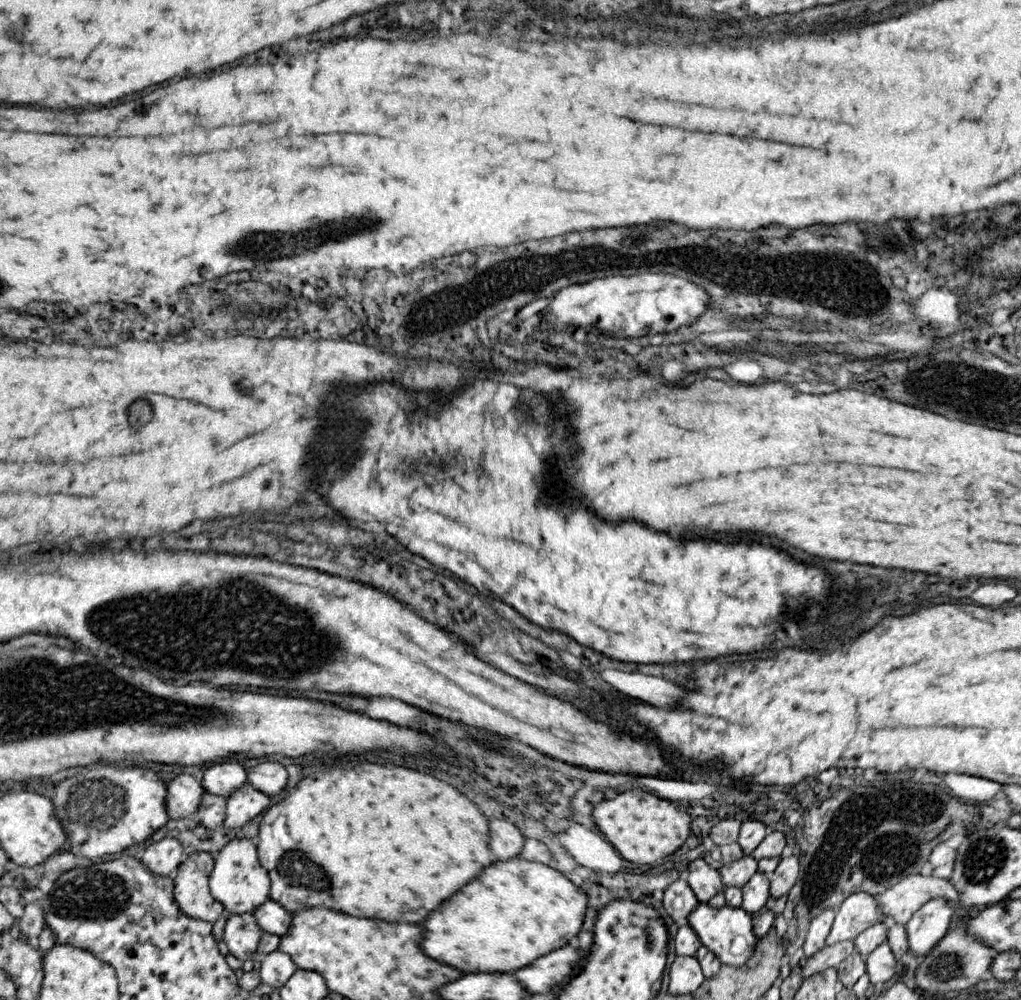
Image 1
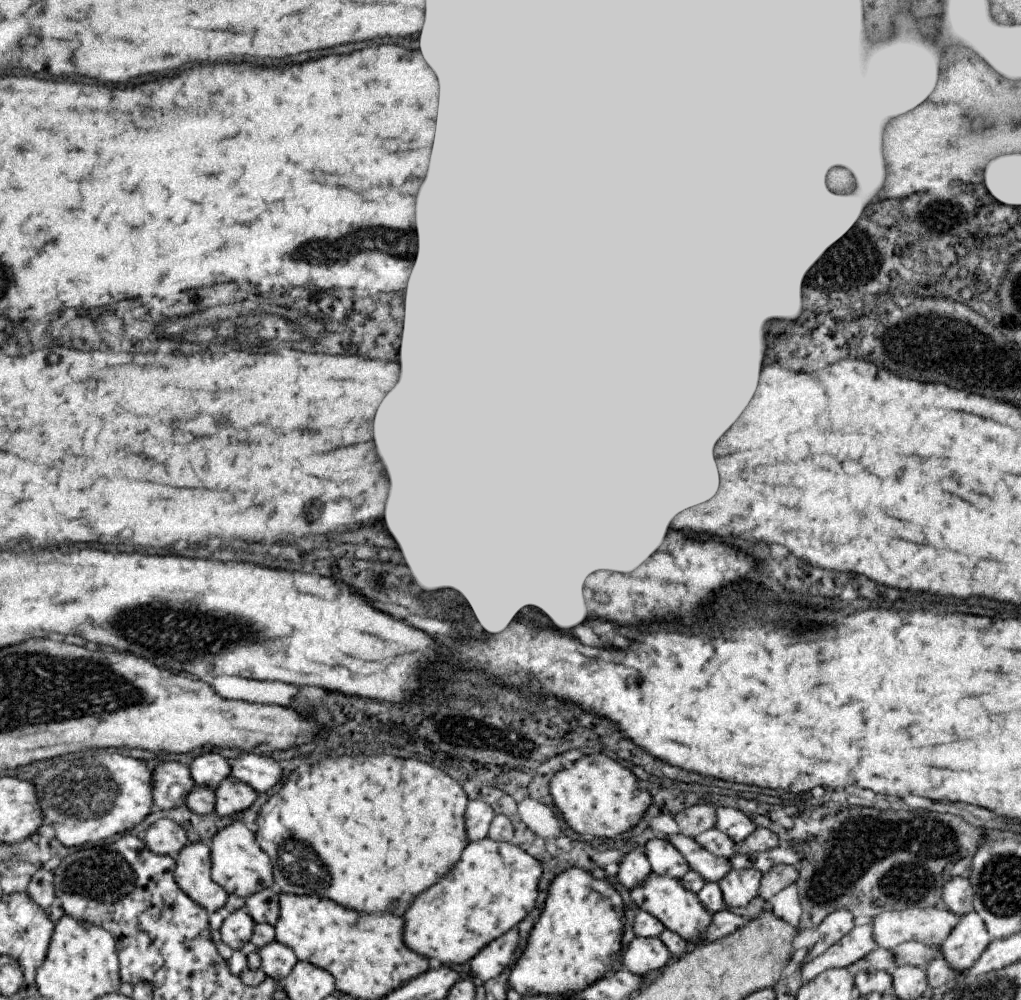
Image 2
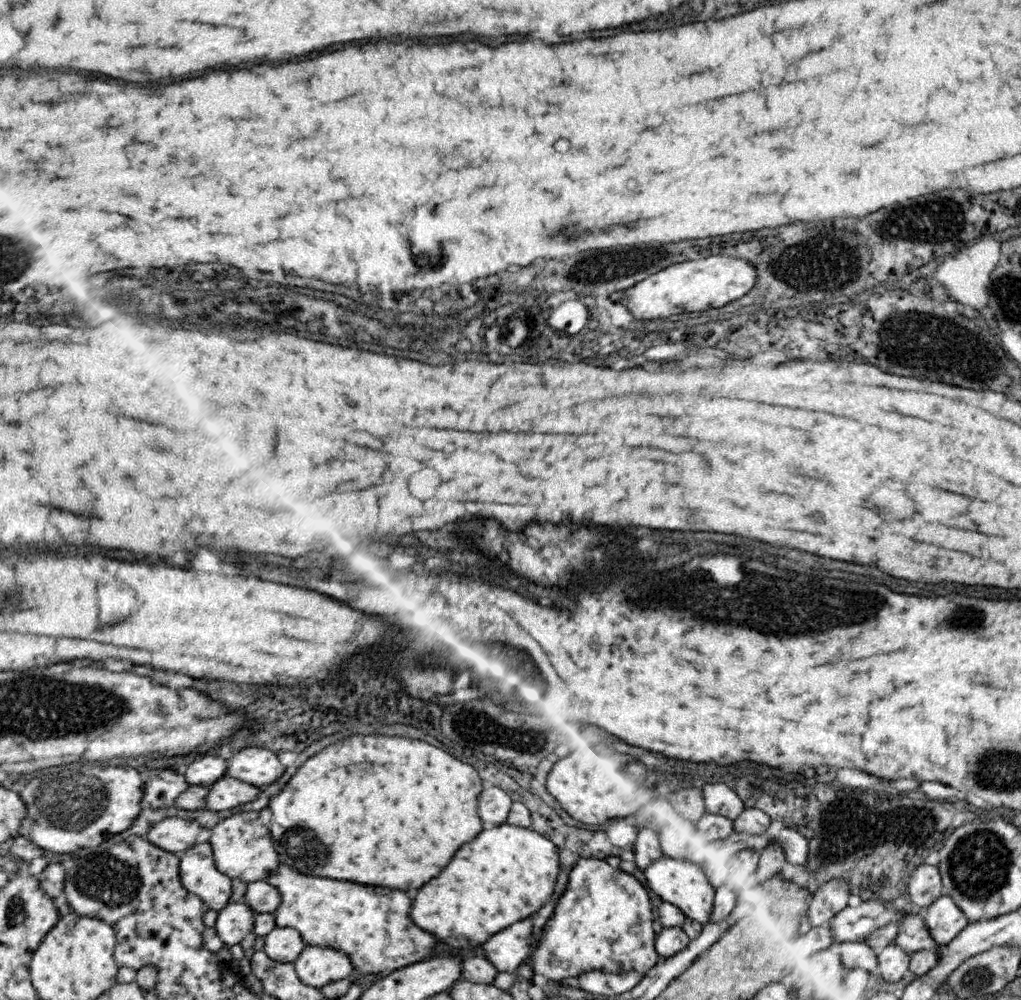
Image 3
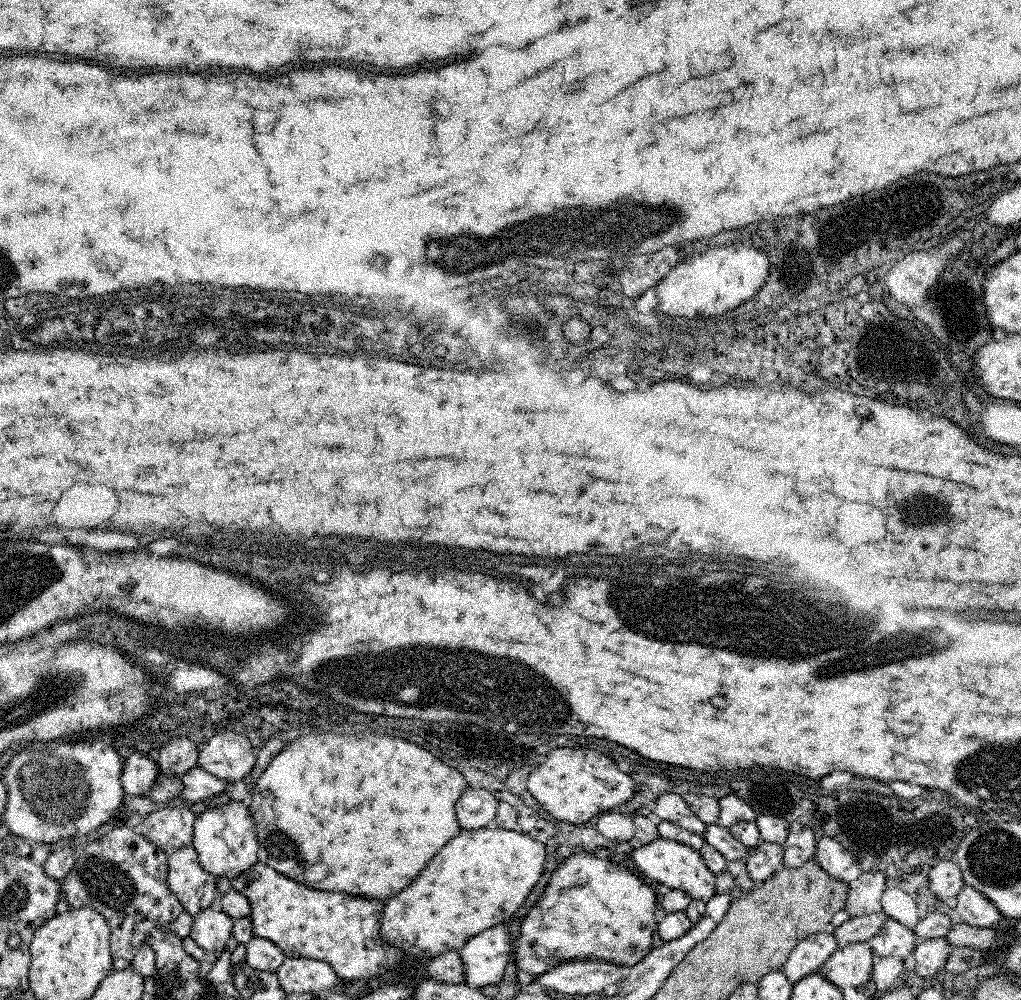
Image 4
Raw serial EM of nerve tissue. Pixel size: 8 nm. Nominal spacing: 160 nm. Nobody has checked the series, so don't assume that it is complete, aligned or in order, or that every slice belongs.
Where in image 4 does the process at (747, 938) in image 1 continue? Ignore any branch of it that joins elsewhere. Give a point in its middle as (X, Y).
(680, 868)

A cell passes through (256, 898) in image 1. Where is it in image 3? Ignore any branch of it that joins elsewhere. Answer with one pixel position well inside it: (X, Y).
(241, 847)

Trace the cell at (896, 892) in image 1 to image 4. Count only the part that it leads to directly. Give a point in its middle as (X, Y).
(861, 930)

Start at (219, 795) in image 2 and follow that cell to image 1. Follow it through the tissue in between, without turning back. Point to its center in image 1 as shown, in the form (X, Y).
(243, 805)

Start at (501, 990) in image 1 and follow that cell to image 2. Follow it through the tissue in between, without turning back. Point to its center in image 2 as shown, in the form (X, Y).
(432, 987)

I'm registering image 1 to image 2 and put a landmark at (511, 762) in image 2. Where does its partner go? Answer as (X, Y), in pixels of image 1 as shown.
(529, 781)

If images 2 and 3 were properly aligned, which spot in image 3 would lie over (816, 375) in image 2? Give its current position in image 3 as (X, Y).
(812, 370)

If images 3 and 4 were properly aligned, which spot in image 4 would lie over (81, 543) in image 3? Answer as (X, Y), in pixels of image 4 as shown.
(88, 530)

